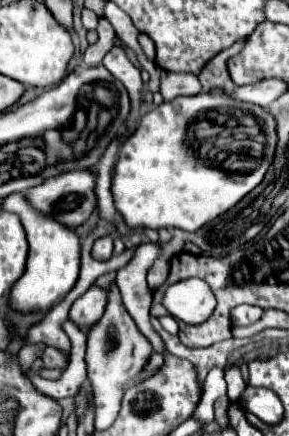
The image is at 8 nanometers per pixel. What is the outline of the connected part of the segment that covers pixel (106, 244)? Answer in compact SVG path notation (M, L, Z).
M109 235L99 237L99 239L93 243L91 255L93 255L93 259L97 259L97 261L109 261L111 255L113 255L113 239L111 239Z

